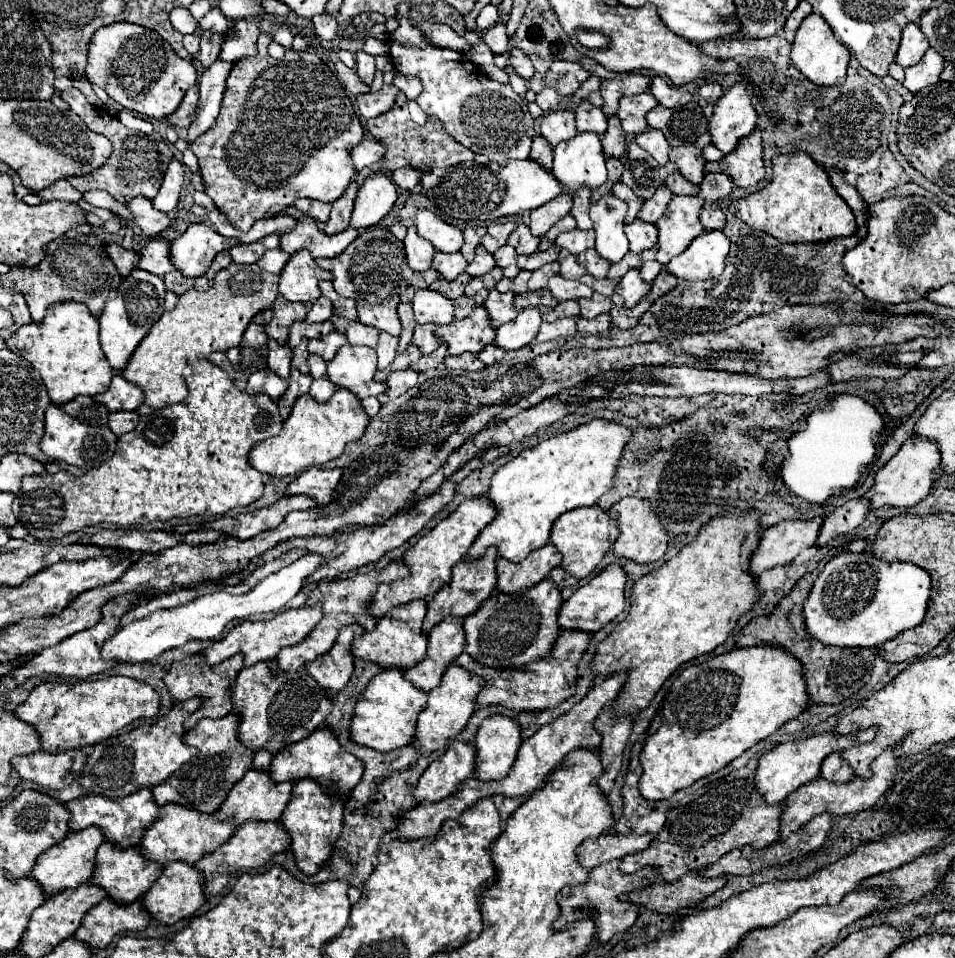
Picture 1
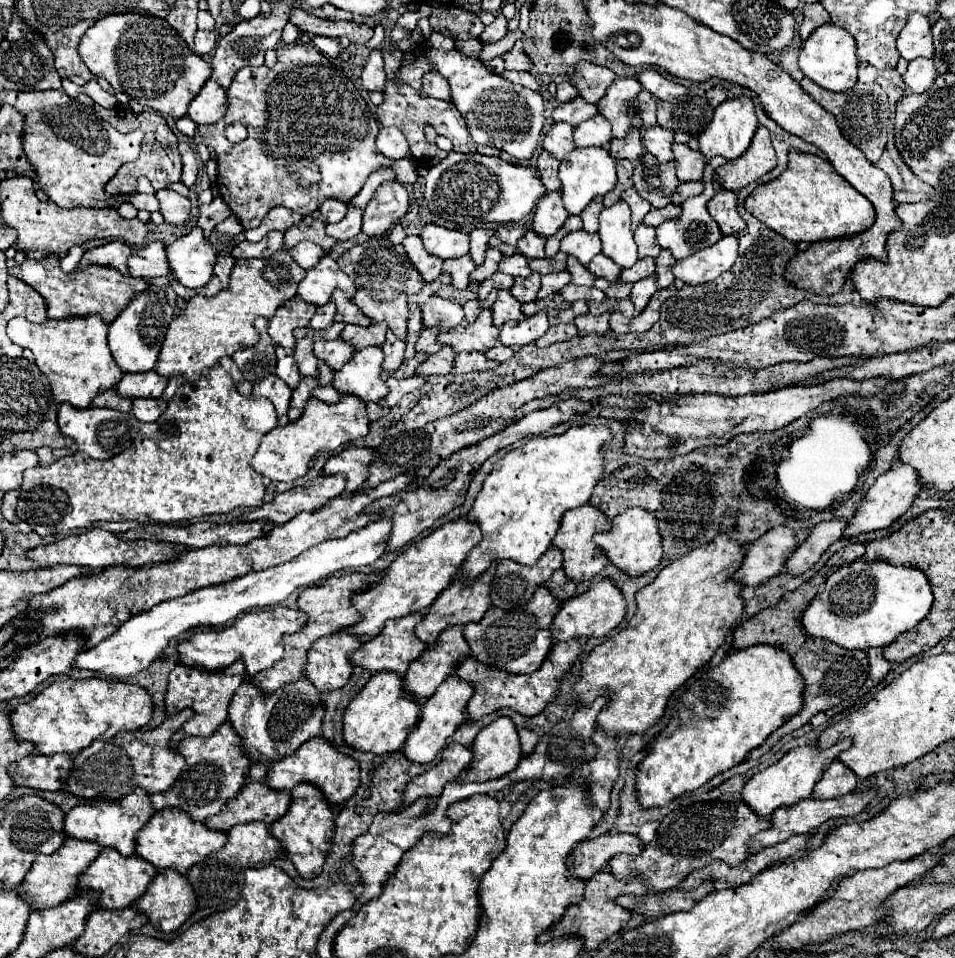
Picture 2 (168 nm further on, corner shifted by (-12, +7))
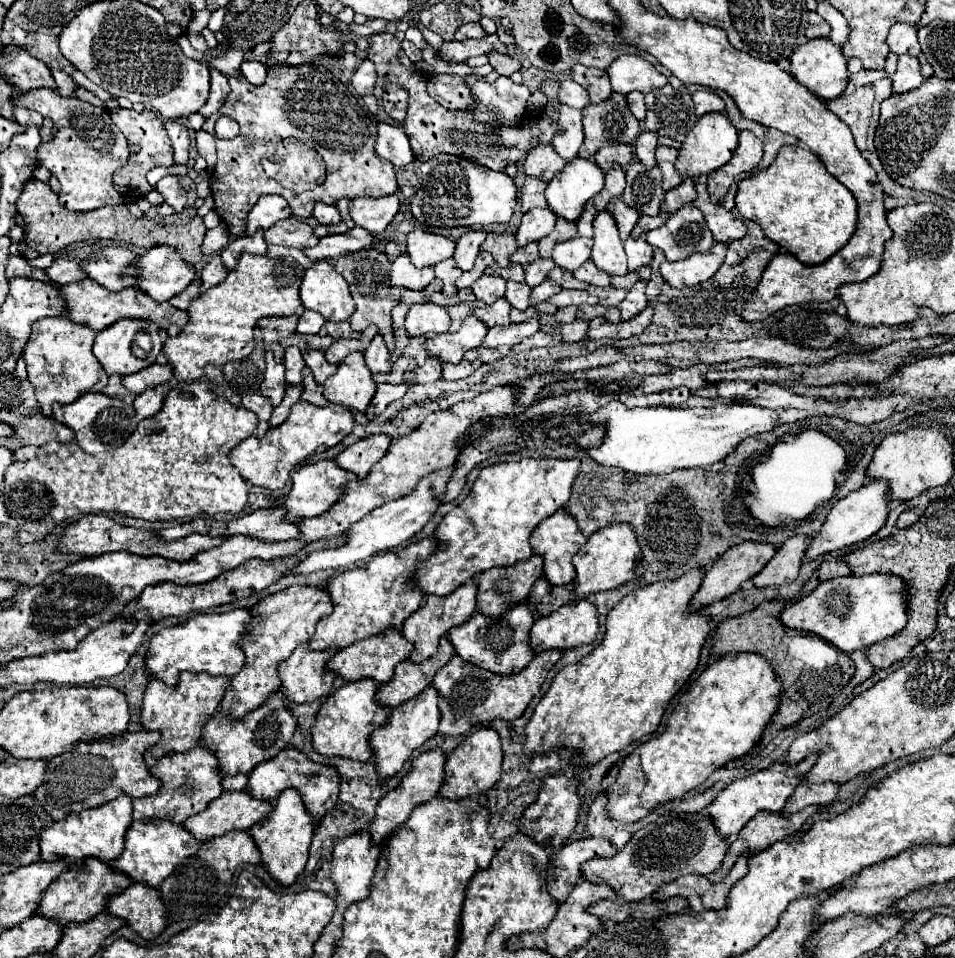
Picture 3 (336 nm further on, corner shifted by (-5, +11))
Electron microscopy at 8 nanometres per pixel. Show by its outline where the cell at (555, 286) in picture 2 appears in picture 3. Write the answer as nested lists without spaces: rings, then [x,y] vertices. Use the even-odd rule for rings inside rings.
[[[545,280],[545,284],[539,284],[537,288],[533,288],[531,298],[529,298],[529,304],[531,304],[531,306],[537,306],[539,302],[549,300],[549,298],[551,298],[553,294],[557,294],[557,292],[559,292],[557,284],[553,284],[553,280]]]

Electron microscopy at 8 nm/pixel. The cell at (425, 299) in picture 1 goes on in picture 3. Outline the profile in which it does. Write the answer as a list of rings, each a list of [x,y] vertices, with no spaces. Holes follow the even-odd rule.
[[[431,302],[427,304],[415,304],[409,308],[409,314],[405,318],[405,330],[407,336],[437,336],[449,330],[449,314],[443,306],[435,306]]]

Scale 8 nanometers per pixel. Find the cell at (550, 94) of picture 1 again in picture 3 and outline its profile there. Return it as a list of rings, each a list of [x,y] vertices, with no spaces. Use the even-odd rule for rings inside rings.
[[[563,80],[561,82],[559,102],[565,102],[571,108],[577,108],[577,110],[583,110],[583,108],[587,108],[591,104],[587,90],[583,86],[579,86],[577,82],[573,82],[573,80]]]

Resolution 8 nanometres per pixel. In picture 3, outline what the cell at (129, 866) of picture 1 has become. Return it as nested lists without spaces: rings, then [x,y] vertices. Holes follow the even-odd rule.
[[[89,858],[81,870],[77,870],[77,868],[65,870],[43,892],[41,902],[37,906],[37,912],[39,912],[39,916],[55,920],[59,926],[65,926],[69,922],[89,922],[99,912],[105,910],[105,904],[109,902],[111,896],[121,894],[129,884],[131,884],[131,880],[127,876],[123,876],[121,872],[111,870],[109,864],[105,864],[105,862],[97,860],[97,858]]]

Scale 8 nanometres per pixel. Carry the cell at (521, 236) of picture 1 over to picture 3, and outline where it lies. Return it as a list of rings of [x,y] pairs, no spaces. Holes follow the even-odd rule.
[[[527,244],[525,248],[519,248],[513,256],[511,256],[511,262],[515,264],[531,264],[539,258],[539,252],[537,252],[537,244]]]

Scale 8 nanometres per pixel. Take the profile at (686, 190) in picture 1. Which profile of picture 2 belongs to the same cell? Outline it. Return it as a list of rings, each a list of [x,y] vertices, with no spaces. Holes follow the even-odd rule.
[[[680,182],[676,192],[672,194],[672,202],[674,204],[682,204],[686,198],[690,196],[696,196],[704,190],[704,182]]]

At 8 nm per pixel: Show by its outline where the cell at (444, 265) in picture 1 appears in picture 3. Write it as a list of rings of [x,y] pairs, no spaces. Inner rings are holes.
[[[449,258],[449,260],[443,260],[441,264],[437,264],[435,266],[435,276],[439,278],[439,280],[443,280],[443,294],[445,296],[453,296],[455,292],[457,292],[457,288],[455,288],[455,282],[457,282],[457,278],[461,276],[461,270],[457,268],[457,264],[453,264],[453,258]]]

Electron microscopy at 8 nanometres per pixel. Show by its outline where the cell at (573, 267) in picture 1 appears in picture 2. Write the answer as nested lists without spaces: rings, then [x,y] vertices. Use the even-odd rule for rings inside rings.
[[[574,256],[568,258],[568,272],[572,274],[572,282],[578,286],[592,286],[594,284],[592,272],[588,272],[588,268],[584,264],[580,264]]]

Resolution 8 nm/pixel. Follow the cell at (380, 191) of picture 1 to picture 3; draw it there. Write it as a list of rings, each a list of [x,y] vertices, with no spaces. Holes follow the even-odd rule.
[[[381,196],[381,198],[355,198],[349,202],[349,214],[353,222],[361,228],[367,228],[373,234],[381,234],[393,216],[399,210],[399,198]]]

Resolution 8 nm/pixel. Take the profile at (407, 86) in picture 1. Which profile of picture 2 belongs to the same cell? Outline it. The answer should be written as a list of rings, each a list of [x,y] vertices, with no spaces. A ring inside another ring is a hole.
[[[426,72],[424,78],[422,78],[422,86],[424,86],[424,92],[428,96],[450,100],[450,96],[448,96],[448,82],[444,80],[444,76],[440,76],[440,72]]]

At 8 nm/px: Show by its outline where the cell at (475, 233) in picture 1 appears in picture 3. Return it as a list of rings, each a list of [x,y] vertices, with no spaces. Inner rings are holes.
[[[469,230],[457,240],[453,260],[457,262],[457,266],[463,272],[473,268],[473,262],[475,262],[477,254],[479,254],[479,246],[485,242],[485,236],[487,236],[487,232],[483,232],[483,230]]]

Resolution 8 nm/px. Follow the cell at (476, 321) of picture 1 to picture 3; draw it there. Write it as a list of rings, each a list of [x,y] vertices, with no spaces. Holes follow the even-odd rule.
[[[467,316],[463,326],[459,328],[459,332],[455,332],[455,334],[445,332],[441,336],[429,338],[425,342],[425,350],[429,356],[439,358],[441,362],[457,364],[457,362],[461,362],[461,358],[467,350],[481,346],[485,334],[487,334],[485,324],[481,324],[481,320],[477,320],[475,316]]]

